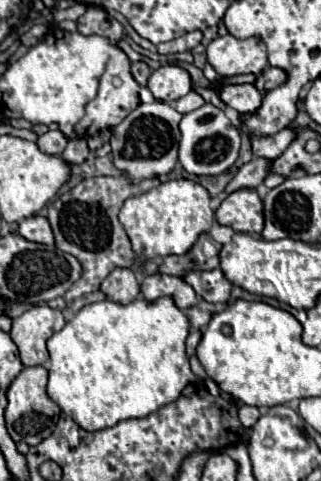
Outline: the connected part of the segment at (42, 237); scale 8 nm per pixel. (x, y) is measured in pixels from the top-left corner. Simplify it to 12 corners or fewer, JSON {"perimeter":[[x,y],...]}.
{"perimeter":[[29,216],[17,230],[23,238],[55,244],[45,216]]}

